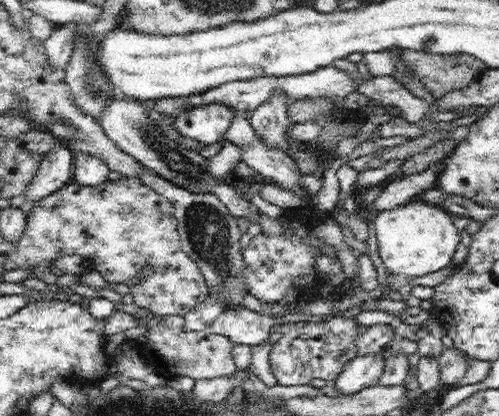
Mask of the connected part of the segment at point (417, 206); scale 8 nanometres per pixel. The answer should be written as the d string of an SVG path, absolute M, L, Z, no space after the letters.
M420 198L405 204L396 204L393 208L375 209L375 231L378 238L379 255L388 272L416 277L440 271L451 265L452 256L460 240L459 230L452 220L453 214L445 206L430 204Z

